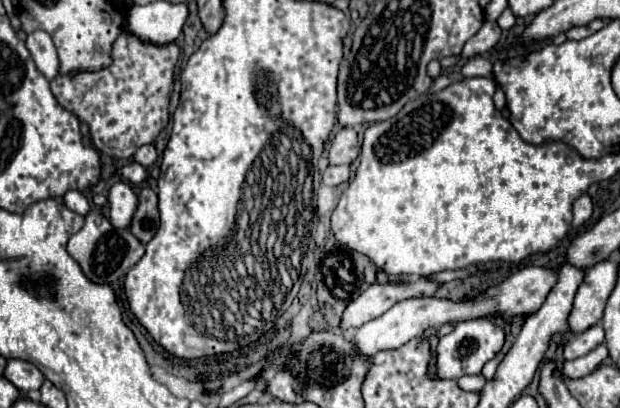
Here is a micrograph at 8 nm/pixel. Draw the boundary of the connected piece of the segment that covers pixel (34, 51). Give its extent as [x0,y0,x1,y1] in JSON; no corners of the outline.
[27,31,59,81]

